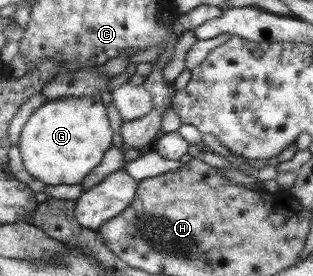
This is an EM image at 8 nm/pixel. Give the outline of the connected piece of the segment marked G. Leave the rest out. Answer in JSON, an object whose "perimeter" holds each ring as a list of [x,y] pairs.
{"perimeter":[[[62,97],[33,110],[17,142],[27,173],[44,185],[76,185],[101,163],[110,149],[112,129],[99,97]]]}

